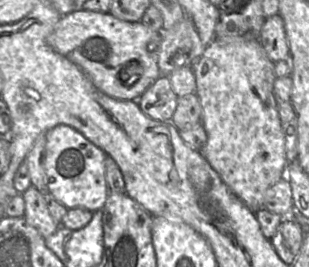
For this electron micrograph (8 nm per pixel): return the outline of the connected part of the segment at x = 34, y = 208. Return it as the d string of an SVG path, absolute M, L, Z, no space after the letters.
M31 185L22 193L22 197L25 202L24 217L26 221L36 228L44 239L54 234L59 226L62 226L51 216L44 199L44 193Z

